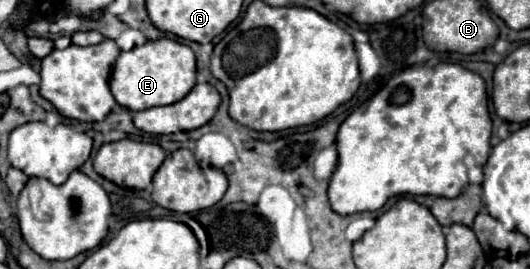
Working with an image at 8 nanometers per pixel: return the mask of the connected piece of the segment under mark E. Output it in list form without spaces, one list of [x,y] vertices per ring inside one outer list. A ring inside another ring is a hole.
[[[169,38],[149,40],[143,46],[135,46],[133,50],[119,54],[111,76],[111,92],[123,108],[139,112],[153,106],[167,106],[179,102],[195,86],[195,76],[195,54],[189,46]]]

